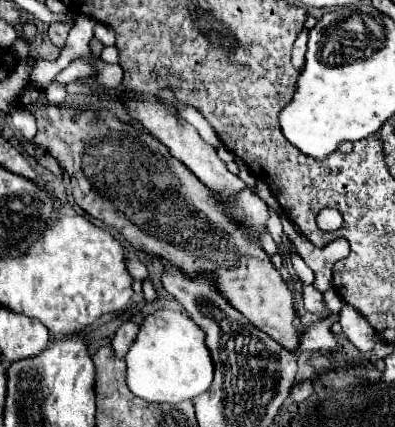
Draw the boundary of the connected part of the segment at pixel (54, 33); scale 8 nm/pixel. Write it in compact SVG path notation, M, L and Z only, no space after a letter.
M75 17L71 19L71 23L67 23L67 25L61 25L61 23L55 23L55 25L51 25L49 27L49 39L51 39L51 43L53 45L57 45L59 49L63 49L63 45L65 45L65 41L67 41L67 33L69 33L69 29L71 29L71 25L73 25L73 21L75 21Z

